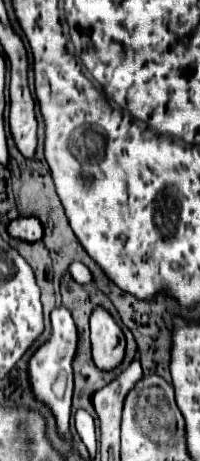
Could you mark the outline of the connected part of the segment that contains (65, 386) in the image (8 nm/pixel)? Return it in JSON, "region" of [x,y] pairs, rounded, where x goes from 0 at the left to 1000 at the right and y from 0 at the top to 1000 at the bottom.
{"region":[[[320,664],[270,668],[250,690],[260,690],[260,733],[240,733],[230,746],[180,759],[180,768],[160,772],[160,781],[140,790],[140,811],[150,811],[150,833],[160,833],[170,859],[250,881],[250,889],[280,902],[300,941],[350,950],[340,911],[350,911],[350,868],[360,868],[360,842],[370,842],[360,781],[380,772],[390,716],[380,716],[380,703],[370,703],[370,690],[360,690],[350,672],[320,668]]]}

